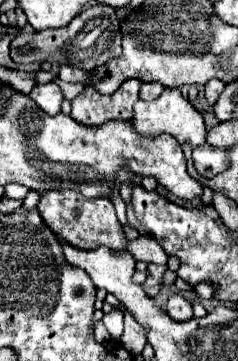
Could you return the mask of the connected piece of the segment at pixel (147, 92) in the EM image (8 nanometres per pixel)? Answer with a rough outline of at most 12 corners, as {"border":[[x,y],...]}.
{"border":[[159,82],[141,84],[139,98],[155,100],[163,92]]}

